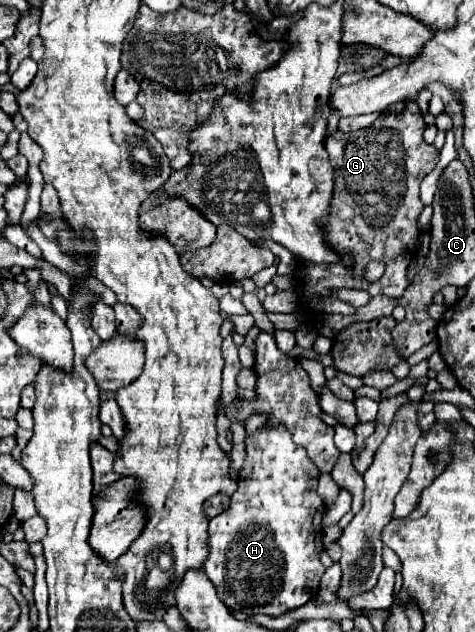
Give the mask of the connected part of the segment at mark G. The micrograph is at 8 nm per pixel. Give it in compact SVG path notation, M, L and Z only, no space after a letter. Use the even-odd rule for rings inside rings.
M406 101L404 111L394 113L382 113L376 123L362 131L342 133L334 131L334 135L326 137L326 151L330 155L330 163L334 167L334 197L330 207L330 219L326 221L326 239L332 243L336 251L346 251L354 257L354 267L346 269L342 265L312 265L306 263L306 281L300 287L300 291L306 297L314 295L328 295L326 289L334 287L346 287L346 289L364 289L370 295L388 295L388 297L400 297L404 289L408 287L406 269L416 255L418 249L418 215L422 213L424 205L418 197L422 179L436 167L438 163L438 149L434 145L428 145L422 139L422 133L426 129L424 115L420 107L414 101ZM370 261L382 261L386 265L386 273L378 281L368 281L364 277L364 269Z

